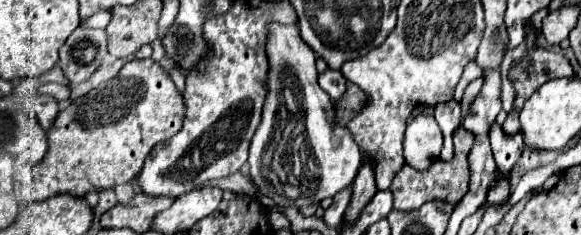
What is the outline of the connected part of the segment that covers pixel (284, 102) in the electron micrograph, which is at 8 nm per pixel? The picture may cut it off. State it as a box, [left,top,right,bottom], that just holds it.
[249,24,363,208]

